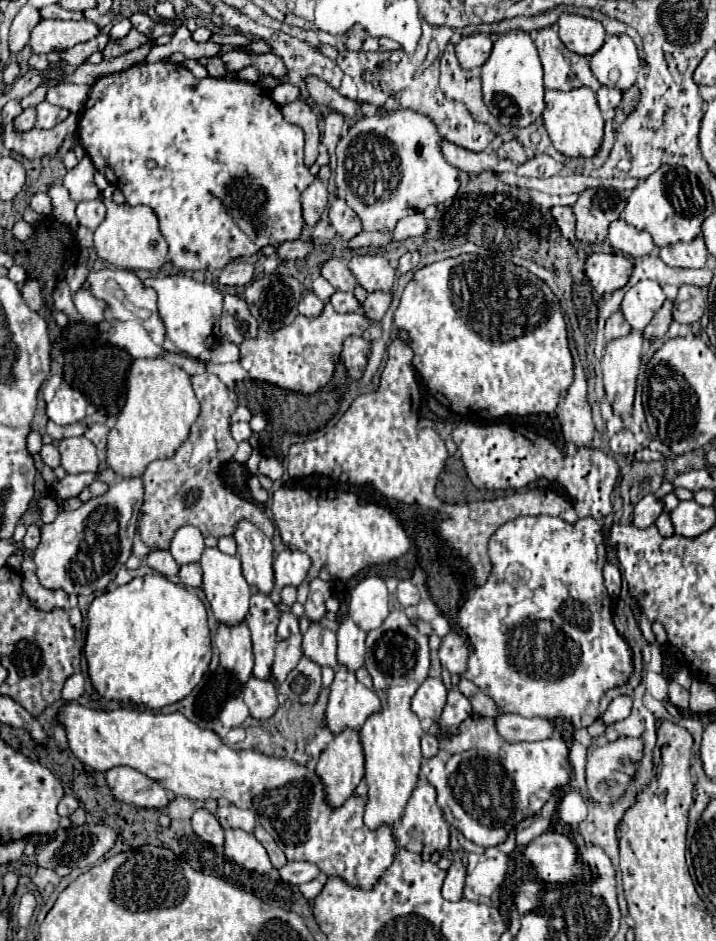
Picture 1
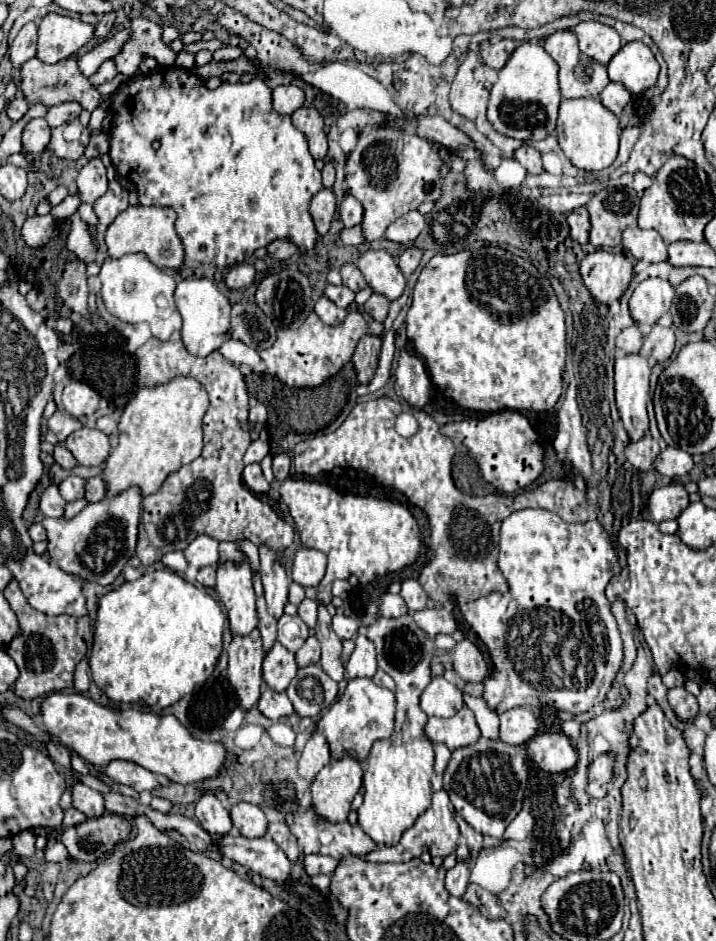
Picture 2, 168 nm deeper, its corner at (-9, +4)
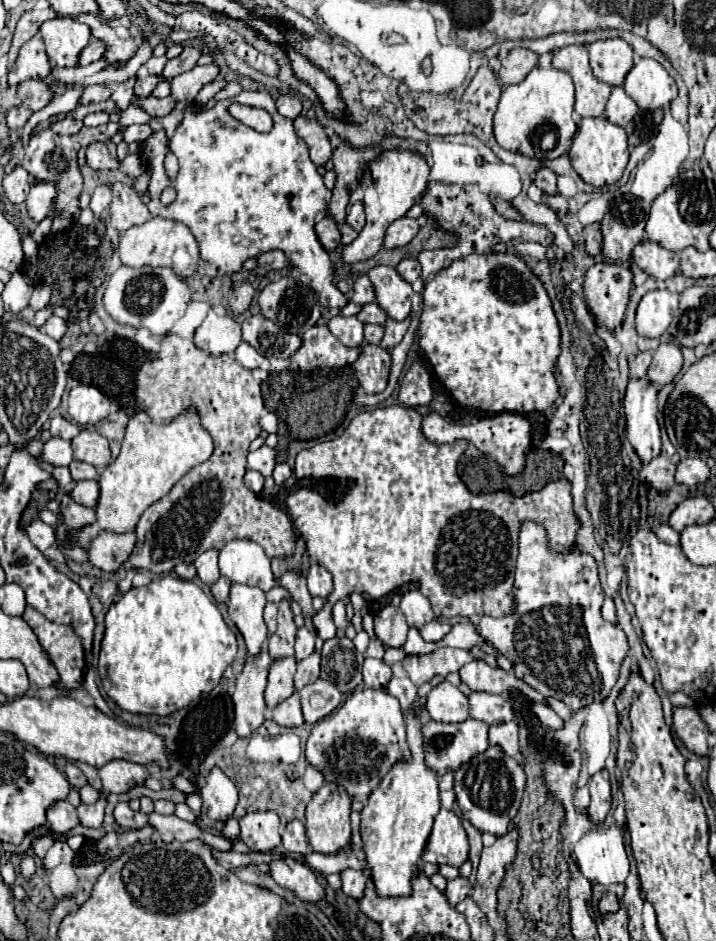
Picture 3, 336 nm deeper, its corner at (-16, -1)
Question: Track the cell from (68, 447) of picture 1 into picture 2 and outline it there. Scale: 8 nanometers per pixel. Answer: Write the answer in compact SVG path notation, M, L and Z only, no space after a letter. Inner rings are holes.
M83 427L67 437L65 447L73 453L79 465L97 467L109 455L109 437L99 429Z

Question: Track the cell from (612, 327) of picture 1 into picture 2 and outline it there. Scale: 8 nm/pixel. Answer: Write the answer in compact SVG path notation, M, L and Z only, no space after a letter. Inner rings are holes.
M637 323L625 327L619 335L617 335L617 351L619 353L635 353L639 351L643 345L643 333L637 327Z

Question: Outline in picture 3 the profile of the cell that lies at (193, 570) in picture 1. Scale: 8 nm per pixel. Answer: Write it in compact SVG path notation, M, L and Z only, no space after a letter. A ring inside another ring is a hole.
M222 576L216 584L212 584L212 588L210 588L210 590L212 590L212 596L216 598L216 602L224 602L224 604L228 602L230 584L232 584L232 582L230 582L228 578L224 578L224 576Z

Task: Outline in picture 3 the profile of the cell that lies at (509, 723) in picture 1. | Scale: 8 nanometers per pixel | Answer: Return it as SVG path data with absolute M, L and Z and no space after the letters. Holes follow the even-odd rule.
M506 722L498 726L490 726L488 732L490 744L500 746L508 756L518 756L520 746L518 746L518 724L516 722Z

